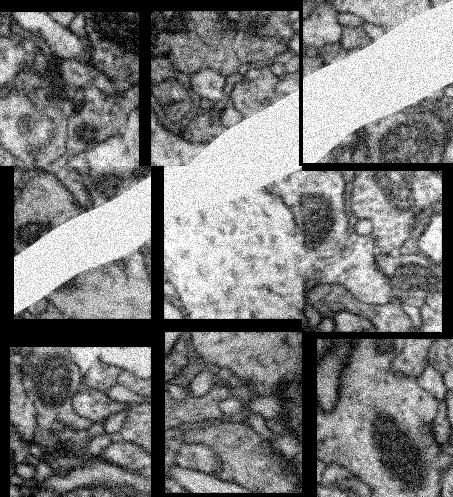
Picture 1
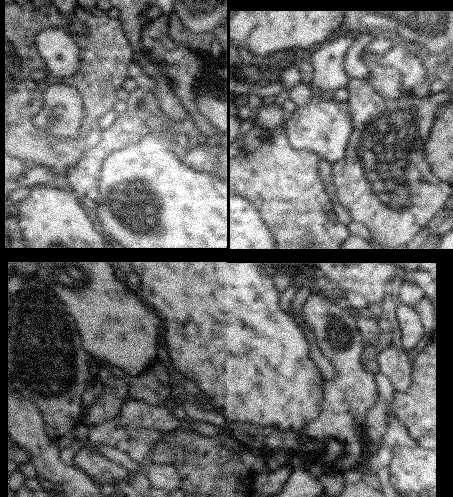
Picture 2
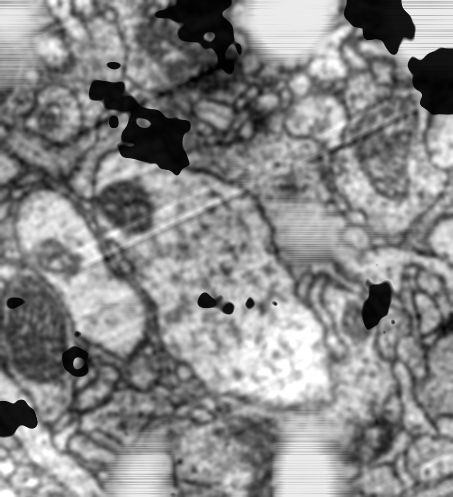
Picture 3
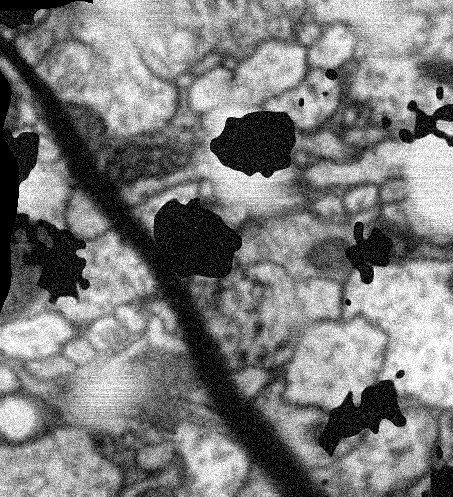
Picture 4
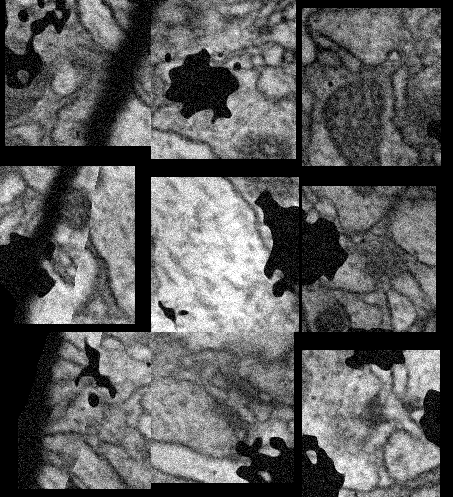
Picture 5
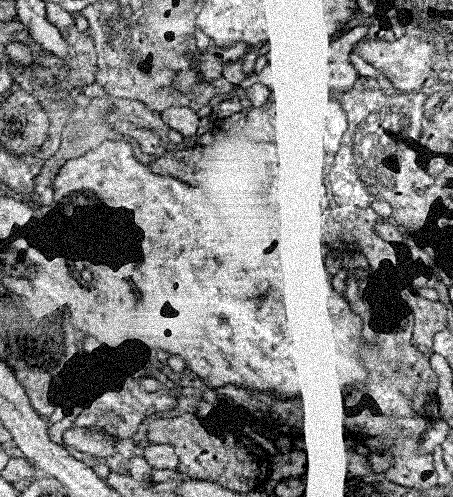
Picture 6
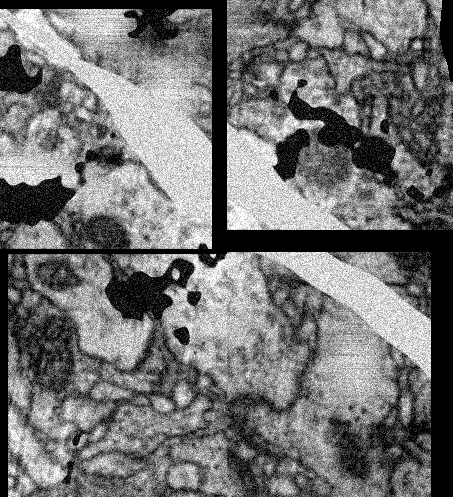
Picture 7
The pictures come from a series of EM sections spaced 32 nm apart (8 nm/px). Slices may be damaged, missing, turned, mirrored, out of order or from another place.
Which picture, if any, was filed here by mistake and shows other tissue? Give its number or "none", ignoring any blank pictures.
4

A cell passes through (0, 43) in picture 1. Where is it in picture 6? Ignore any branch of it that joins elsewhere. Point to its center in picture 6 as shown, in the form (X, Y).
(2, 81)

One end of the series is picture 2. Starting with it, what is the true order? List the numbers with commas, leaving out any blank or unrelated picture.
2, 3, 6, 5, 7, 1

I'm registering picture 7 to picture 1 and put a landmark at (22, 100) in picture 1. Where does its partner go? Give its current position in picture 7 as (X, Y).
(54, 118)

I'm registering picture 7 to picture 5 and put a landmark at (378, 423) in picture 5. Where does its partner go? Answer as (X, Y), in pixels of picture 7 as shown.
(385, 446)

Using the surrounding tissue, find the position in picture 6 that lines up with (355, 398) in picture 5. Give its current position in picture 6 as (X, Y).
(414, 395)

